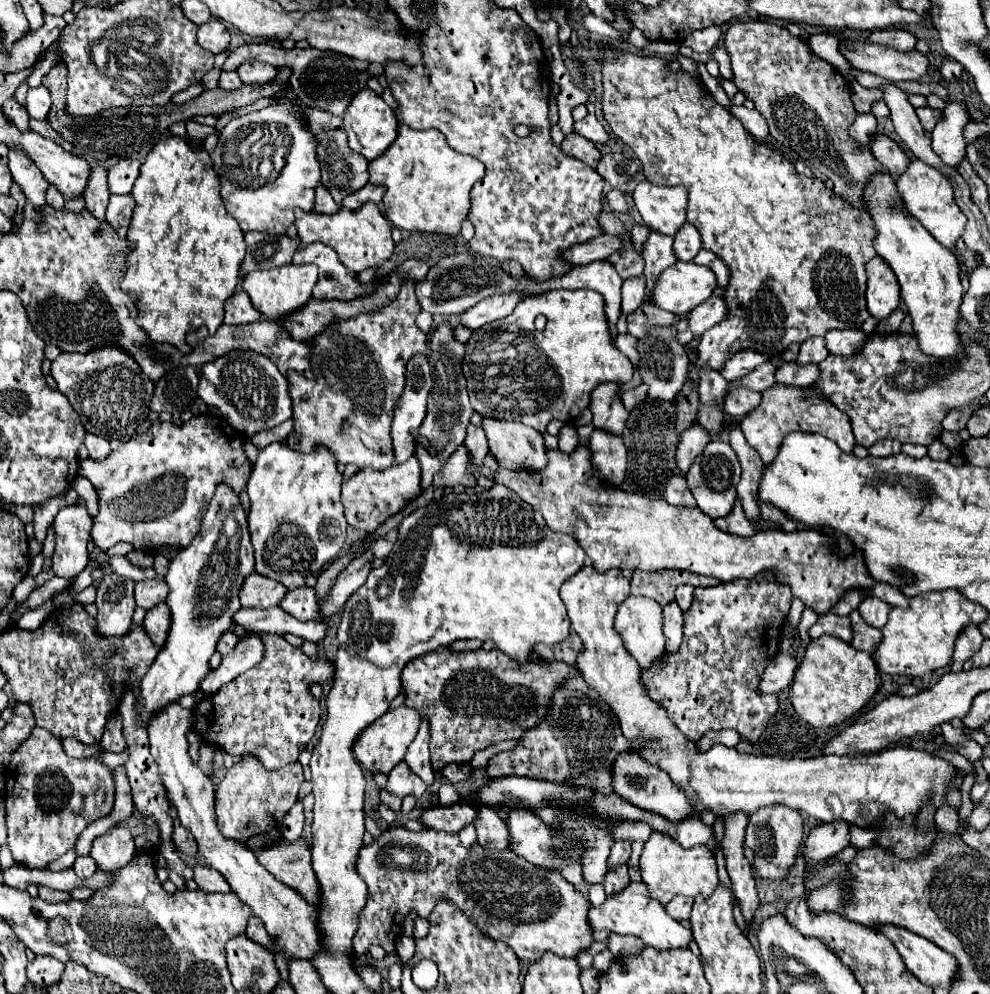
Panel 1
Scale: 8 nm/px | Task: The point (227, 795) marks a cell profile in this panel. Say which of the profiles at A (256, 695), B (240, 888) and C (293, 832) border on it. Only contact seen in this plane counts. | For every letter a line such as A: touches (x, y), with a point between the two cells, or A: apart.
A: touches (273, 770)
B: touches (216, 820)
C: touches (290, 808)

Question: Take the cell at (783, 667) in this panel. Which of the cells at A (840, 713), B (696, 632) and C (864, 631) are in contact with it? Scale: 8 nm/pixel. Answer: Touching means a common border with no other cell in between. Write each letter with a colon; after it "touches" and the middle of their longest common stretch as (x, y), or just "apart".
A: touches (793, 677)
B: touches (762, 674)
C: apart

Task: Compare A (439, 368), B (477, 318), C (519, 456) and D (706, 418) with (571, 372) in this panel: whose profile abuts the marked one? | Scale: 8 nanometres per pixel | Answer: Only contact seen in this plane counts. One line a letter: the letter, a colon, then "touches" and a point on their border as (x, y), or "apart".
A: touches (465, 379)
B: touches (501, 318)
C: touches (514, 420)
D: apart

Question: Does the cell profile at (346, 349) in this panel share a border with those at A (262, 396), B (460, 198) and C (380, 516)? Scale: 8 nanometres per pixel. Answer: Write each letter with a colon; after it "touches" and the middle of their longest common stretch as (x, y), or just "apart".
A: touches (289, 395)
B: apart
C: touches (376, 468)

